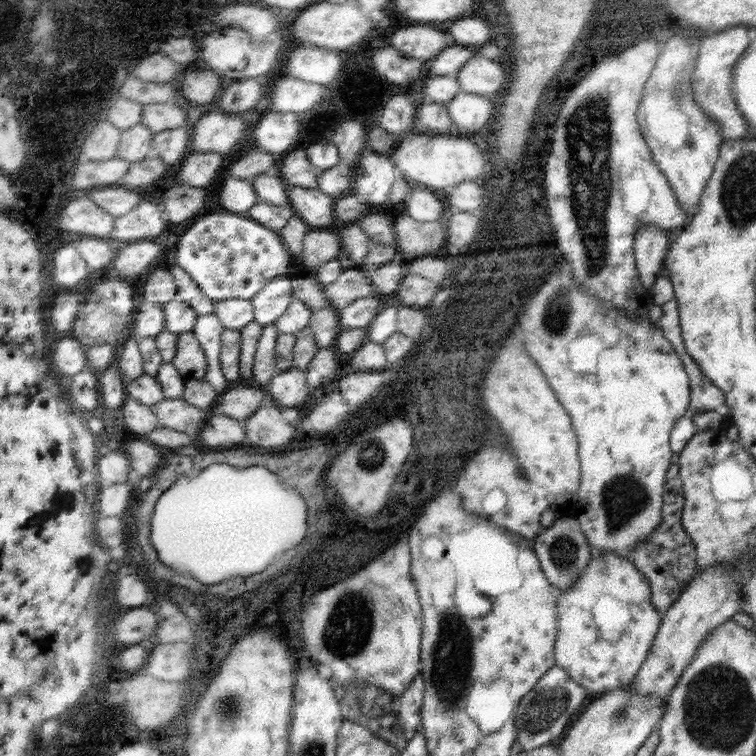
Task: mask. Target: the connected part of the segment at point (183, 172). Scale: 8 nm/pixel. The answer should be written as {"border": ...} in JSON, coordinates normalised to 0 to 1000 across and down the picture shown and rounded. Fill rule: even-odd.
{"border":[[[251,201],[241,214],[241,224],[235,228],[237,243],[270,249],[286,238],[288,228],[296,220],[296,206],[284,201]]]}

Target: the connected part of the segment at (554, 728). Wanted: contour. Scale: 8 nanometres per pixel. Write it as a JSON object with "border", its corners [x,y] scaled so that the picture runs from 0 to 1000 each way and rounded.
{"border":[[[738,880],[729,881],[706,906],[706,910],[694,918],[681,946],[681,962],[684,966],[684,980],[690,992],[700,993],[717,987],[731,984],[733,979],[738,980],[739,974],[746,971],[754,950],[759,944],[767,946],[767,937],[775,927],[776,913],[762,905],[749,885]]]}

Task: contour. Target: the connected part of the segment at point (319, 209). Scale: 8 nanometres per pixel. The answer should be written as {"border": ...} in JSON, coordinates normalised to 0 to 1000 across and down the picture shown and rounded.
{"border":[[[389,245],[381,246],[380,255],[389,286],[398,288],[413,303],[430,303],[439,295],[443,262],[429,257],[422,249]]]}

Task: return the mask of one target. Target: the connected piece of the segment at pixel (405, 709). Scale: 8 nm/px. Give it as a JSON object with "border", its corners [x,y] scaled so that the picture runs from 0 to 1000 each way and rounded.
{"border":[[[554,889],[541,910],[519,927],[517,944],[524,947],[525,956],[530,958],[533,966],[540,966],[542,971],[558,960],[557,938],[561,911],[561,898]]]}

